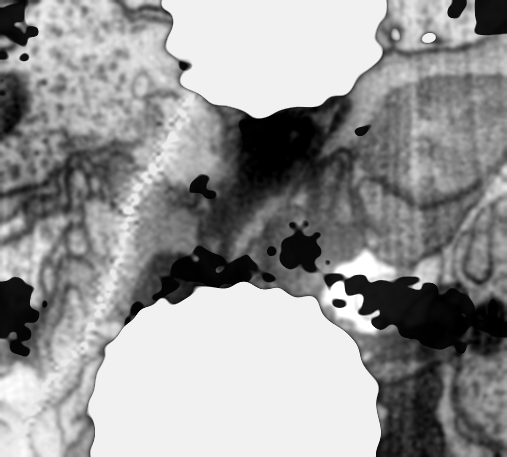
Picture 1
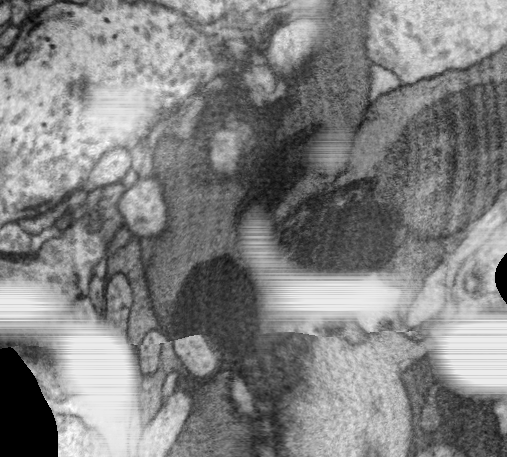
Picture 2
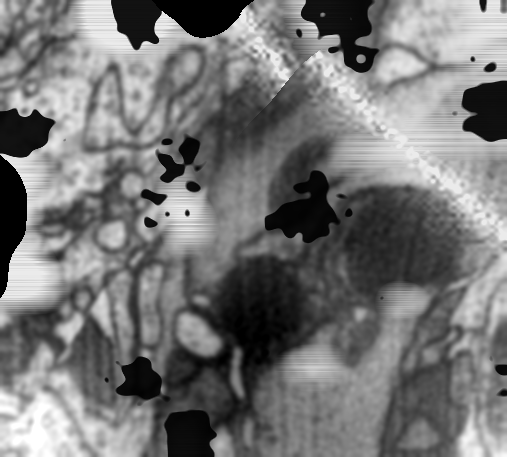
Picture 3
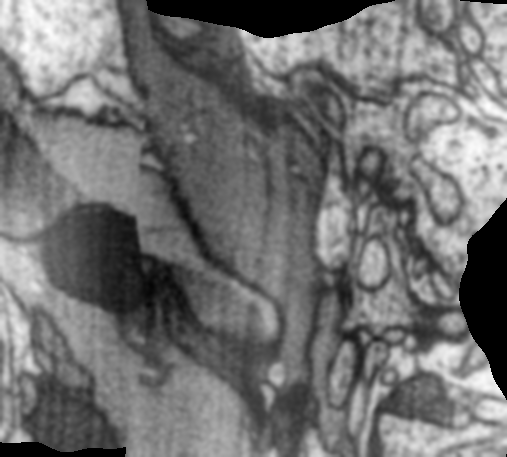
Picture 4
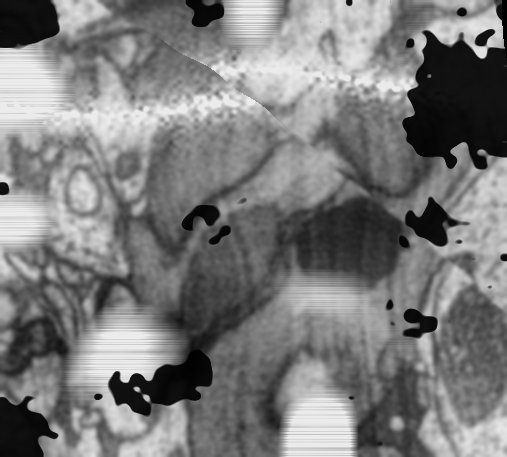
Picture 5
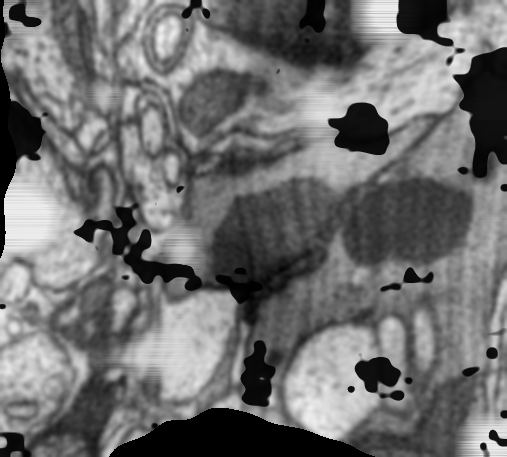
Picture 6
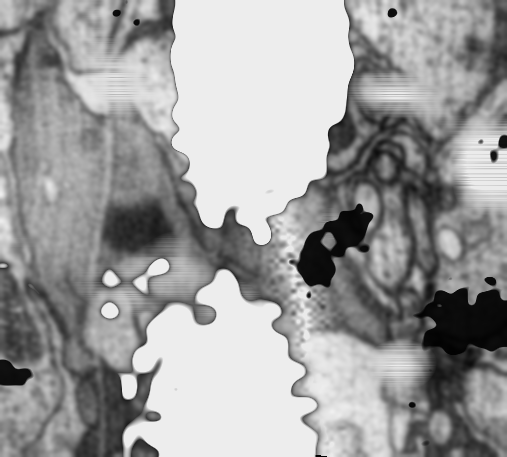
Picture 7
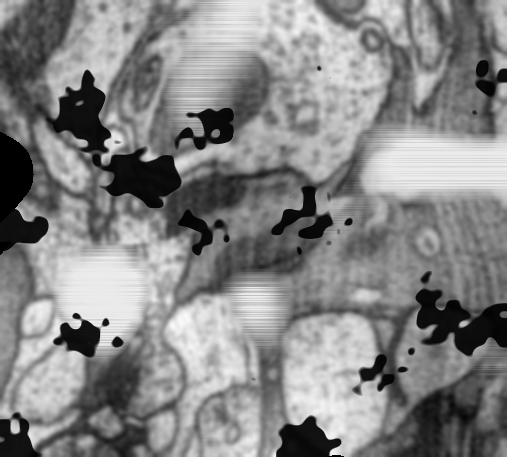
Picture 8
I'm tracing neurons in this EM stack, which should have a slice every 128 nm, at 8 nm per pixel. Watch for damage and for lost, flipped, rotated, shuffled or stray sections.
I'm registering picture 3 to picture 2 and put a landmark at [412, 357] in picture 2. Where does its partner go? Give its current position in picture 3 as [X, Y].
[400, 370]

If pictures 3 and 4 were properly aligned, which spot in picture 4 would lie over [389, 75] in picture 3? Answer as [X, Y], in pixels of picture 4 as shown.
[102, 103]

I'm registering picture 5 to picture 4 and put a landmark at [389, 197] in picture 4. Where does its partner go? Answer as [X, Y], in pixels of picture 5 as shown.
[61, 146]

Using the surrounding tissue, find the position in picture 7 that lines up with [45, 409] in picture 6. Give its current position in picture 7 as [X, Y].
[485, 439]

